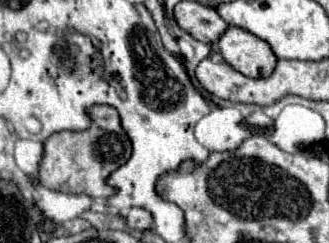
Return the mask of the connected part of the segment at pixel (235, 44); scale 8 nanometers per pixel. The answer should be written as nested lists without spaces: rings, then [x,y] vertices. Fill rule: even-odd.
[[[236,26],[224,30],[216,42],[216,48],[226,64],[250,78],[268,76],[276,64],[276,56],[264,40],[258,40],[258,36]]]

